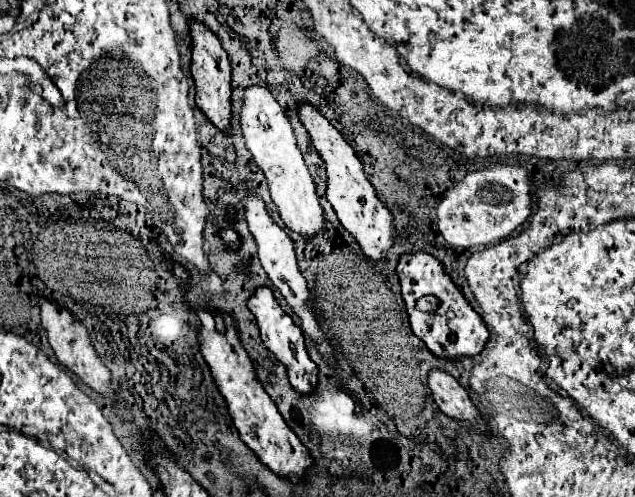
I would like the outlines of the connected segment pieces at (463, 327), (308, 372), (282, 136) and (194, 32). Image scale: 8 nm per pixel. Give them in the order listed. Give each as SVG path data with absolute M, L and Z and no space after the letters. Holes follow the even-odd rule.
M407 253L399 259L397 275L401 279L401 291L407 305L411 329L435 357L461 359L461 357L475 357L483 351L489 339L489 331L483 319L479 317L479 313L473 311L473 307L467 303L467 299L461 295L461 291L455 287L455 283L435 257L427 253ZM425 295L435 295L439 299L441 305L437 311L417 309L417 301Z
M263 287L259 291L255 291L255 295L251 295L249 299L249 309L251 313L257 317L257 325L261 329L261 339L263 345L287 367L287 377L291 387L299 393L299 395L309 395L315 387L317 387L317 365L309 359L307 349L305 349L305 337L301 333L301 329L293 323L293 319L279 307L279 303L273 297L273 291Z
M255 85L245 91L245 101L241 111L241 129L243 129L247 149L253 153L257 165L267 177L271 199L277 205L285 227L291 229L293 233L299 233L307 241L323 233L325 217L315 191L313 177L309 175L309 169L301 157L293 127L285 117L285 111L281 109L281 105L275 101L275 97L267 87Z
M191 23L191 39L193 39L191 75L197 85L195 103L219 131L229 133L231 131L231 65L229 65L227 53L223 51L215 33L201 23Z

